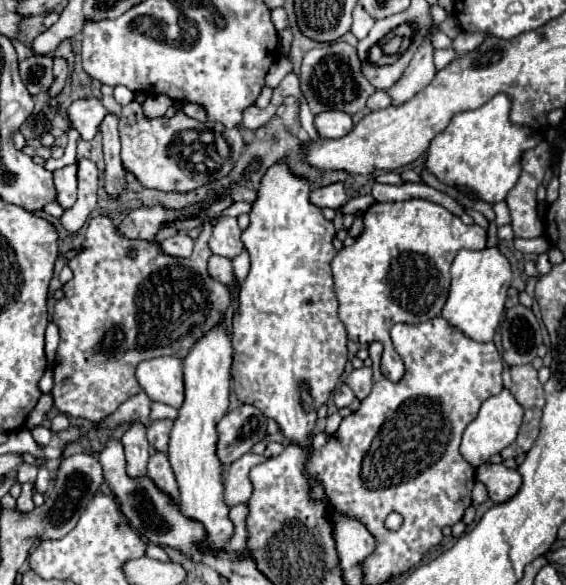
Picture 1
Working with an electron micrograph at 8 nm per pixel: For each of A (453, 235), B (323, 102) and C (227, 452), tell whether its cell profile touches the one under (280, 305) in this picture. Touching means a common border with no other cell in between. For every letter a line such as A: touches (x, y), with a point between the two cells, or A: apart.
A: touches (337, 297)
B: apart
C: touches (255, 407)

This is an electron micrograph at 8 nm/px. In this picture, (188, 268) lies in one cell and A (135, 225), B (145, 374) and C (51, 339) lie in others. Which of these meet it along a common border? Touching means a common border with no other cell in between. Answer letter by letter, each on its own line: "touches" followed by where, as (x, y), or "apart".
A: touches (133, 238)
B: touches (151, 359)
C: touches (59, 339)

